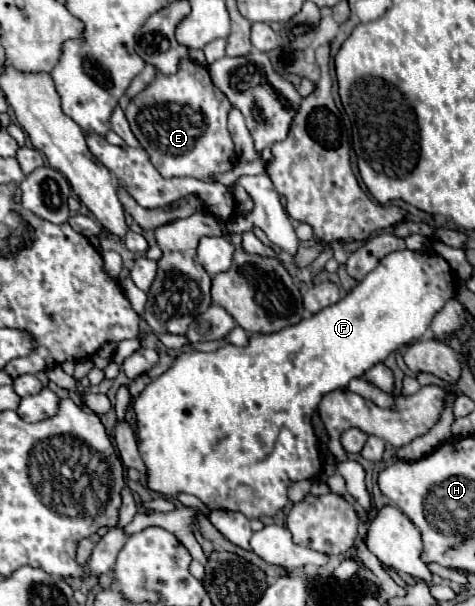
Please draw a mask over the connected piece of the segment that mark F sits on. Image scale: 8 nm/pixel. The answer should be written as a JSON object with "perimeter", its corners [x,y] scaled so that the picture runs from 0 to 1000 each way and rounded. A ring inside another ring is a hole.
{"perimeter":[[[865,413],[827,416],[722,495],[676,512],[676,518],[638,525],[625,538],[583,551],[533,551],[512,574],[474,568],[453,581],[377,584],[352,614],[284,653],[288,736],[309,772],[309,802],[356,825],[389,812],[415,818],[444,842],[495,842],[520,855],[575,855],[604,835],[604,805],[617,795],[676,785],[667,719],[655,696],[638,696],[638,686],[655,690],[684,650],[726,640],[739,624],[760,624],[840,571],[895,554],[916,518],[958,488],[954,465],[949,442],[928,422]],[[440,650],[457,650],[461,670],[436,670],[436,660],[448,660]]]}

